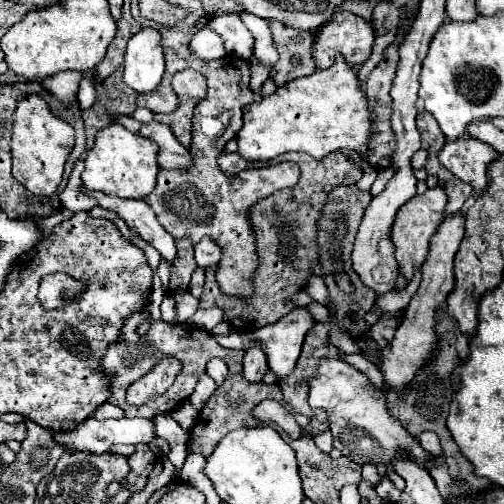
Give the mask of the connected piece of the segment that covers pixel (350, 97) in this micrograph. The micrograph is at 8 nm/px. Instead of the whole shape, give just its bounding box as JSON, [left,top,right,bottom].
[236,55,378,191]

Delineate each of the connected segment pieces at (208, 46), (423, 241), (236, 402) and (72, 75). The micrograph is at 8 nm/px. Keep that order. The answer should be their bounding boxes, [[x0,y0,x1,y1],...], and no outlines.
[[190,29,226,59],[392,185,446,281],[186,373,282,457],[42,71,84,105]]

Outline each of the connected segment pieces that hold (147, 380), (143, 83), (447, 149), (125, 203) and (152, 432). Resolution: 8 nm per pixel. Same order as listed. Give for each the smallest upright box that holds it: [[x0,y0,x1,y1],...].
[[126,359,180,406],[124,27,164,93],[438,137,498,193],[104,195,176,267],[54,419,156,453]]

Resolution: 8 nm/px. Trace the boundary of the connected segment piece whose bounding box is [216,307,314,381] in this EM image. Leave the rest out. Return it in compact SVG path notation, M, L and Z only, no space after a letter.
M300 307L296 311L292 311L292 315L286 315L284 319L272 323L272 325L266 325L266 327L260 327L256 331L250 331L250 333L236 333L232 331L228 337L220 335L216 341L224 347L230 347L230 349L248 349L254 341L260 343L262 351L266 353L266 359L268 359L268 367L270 371L274 373L276 381L282 381L286 379L288 375L292 375L294 367L296 367L296 361L298 361L298 353L302 351L302 343L304 343L304 335L308 333L308 329L314 325L314 319L310 317L308 309Z

